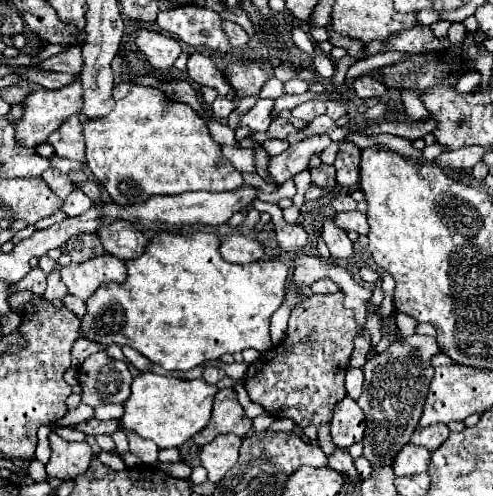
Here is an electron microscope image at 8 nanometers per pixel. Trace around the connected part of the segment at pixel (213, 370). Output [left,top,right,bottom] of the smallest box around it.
[203,365,225,383]

